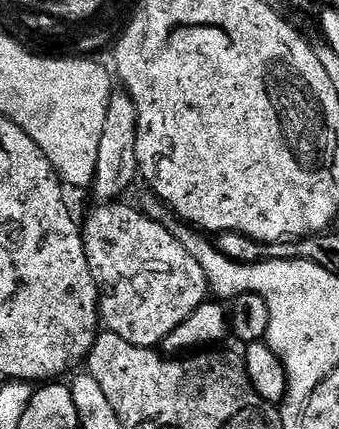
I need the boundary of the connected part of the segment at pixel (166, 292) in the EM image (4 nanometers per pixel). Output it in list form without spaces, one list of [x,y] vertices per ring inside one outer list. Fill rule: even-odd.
[[[125,200],[97,204],[85,222],[83,218],[81,239],[85,241],[87,264],[97,282],[100,321],[108,333],[123,336],[132,346],[153,348],[161,344],[157,342],[164,343],[169,333],[207,300],[211,287],[199,260],[179,244],[162,222],[147,217],[136,205],[128,206]]]

